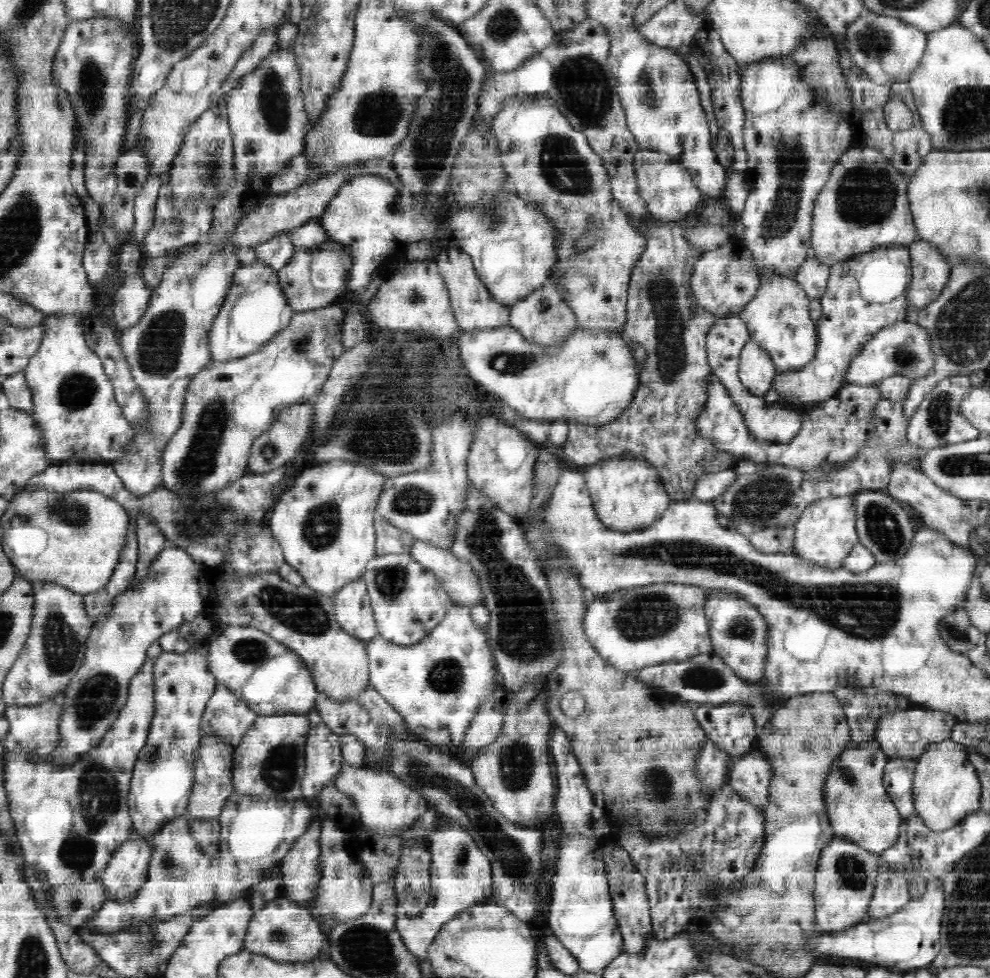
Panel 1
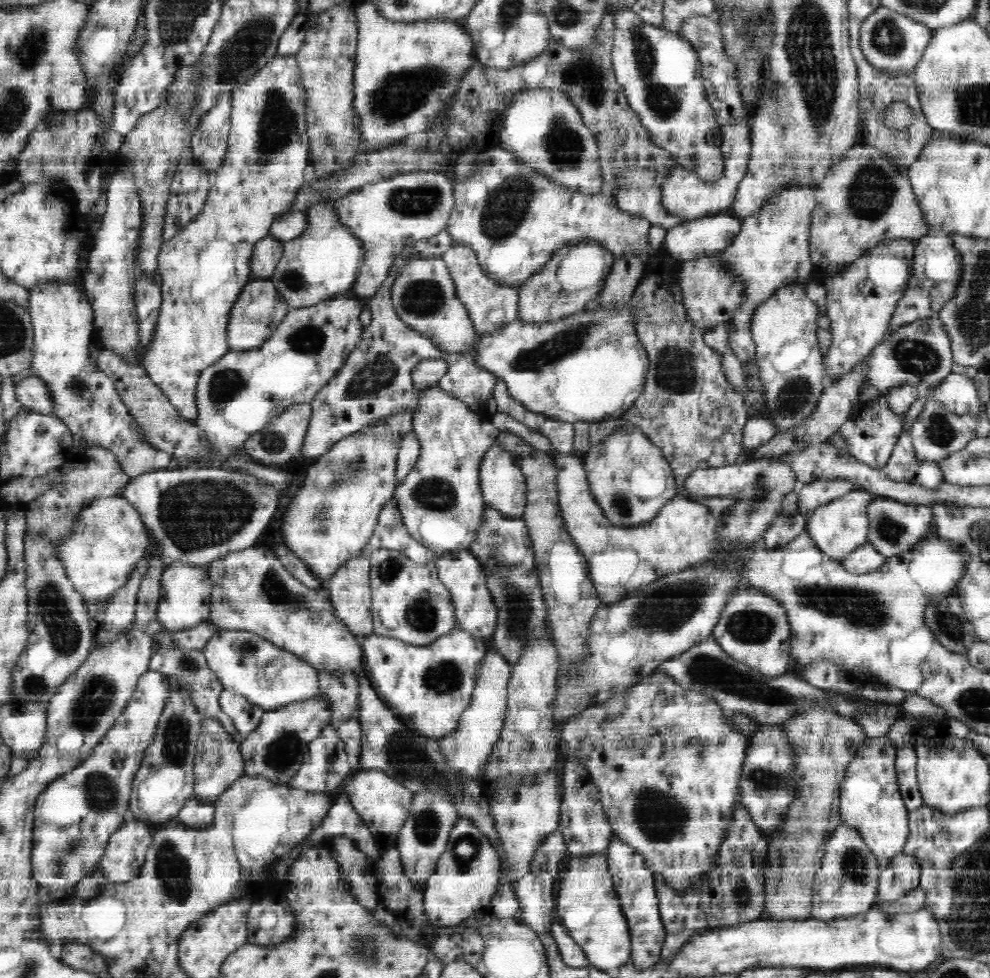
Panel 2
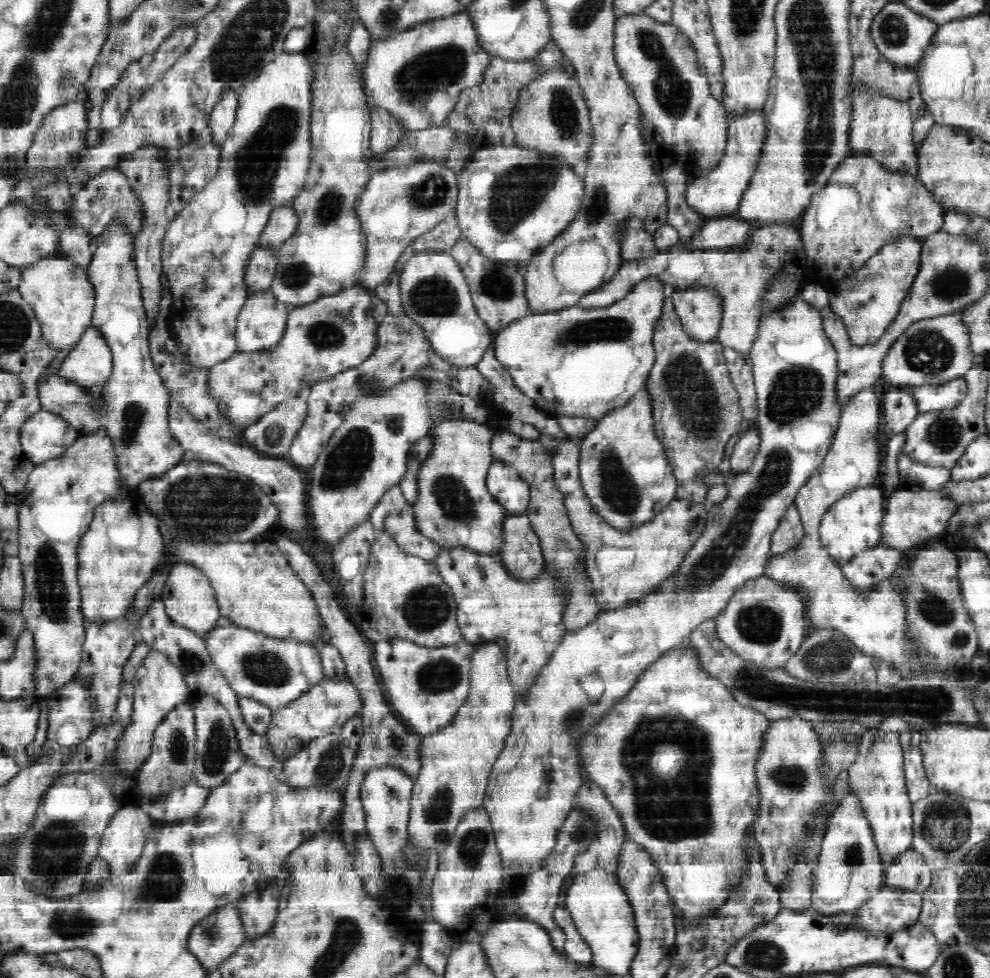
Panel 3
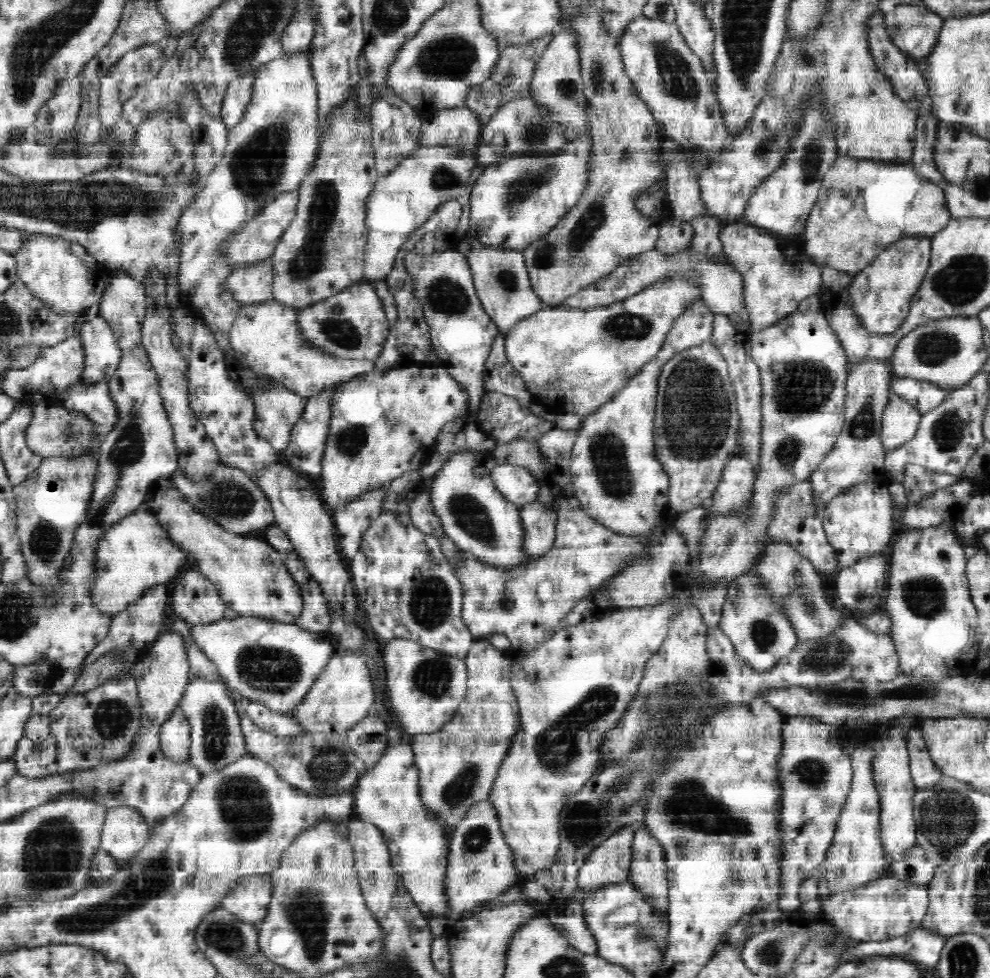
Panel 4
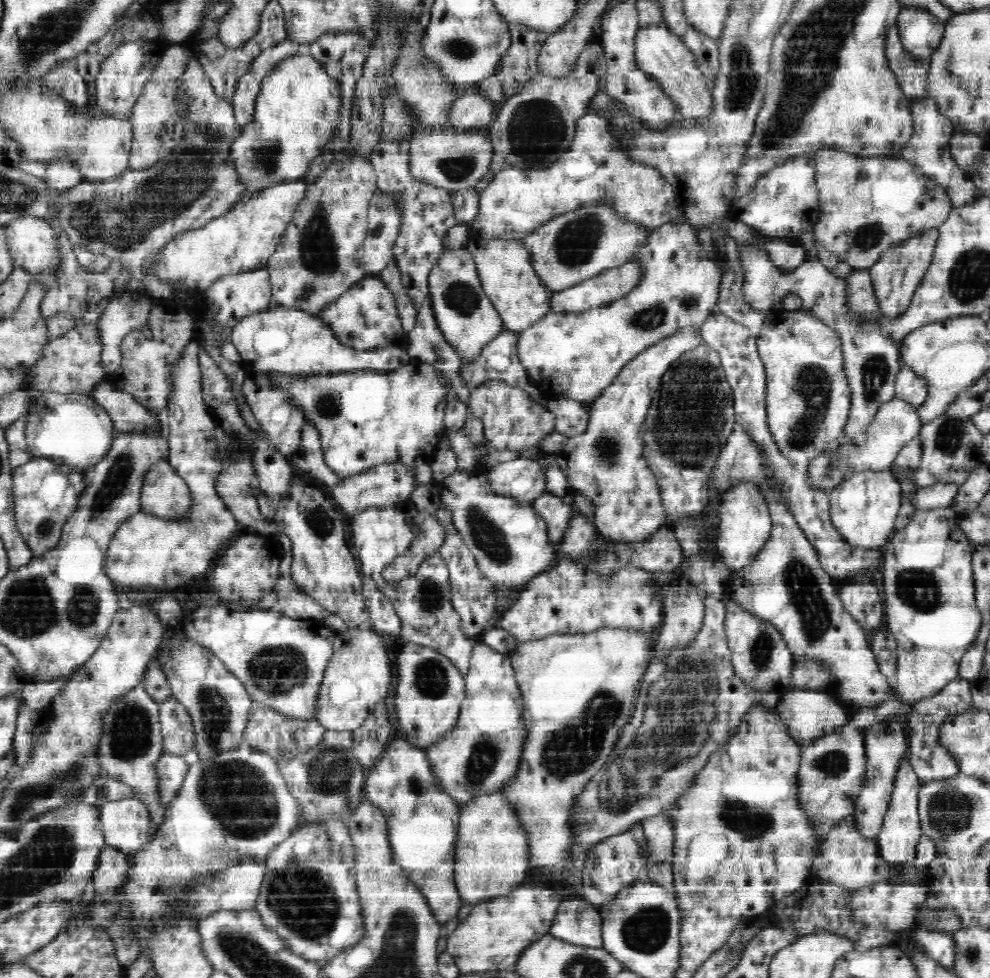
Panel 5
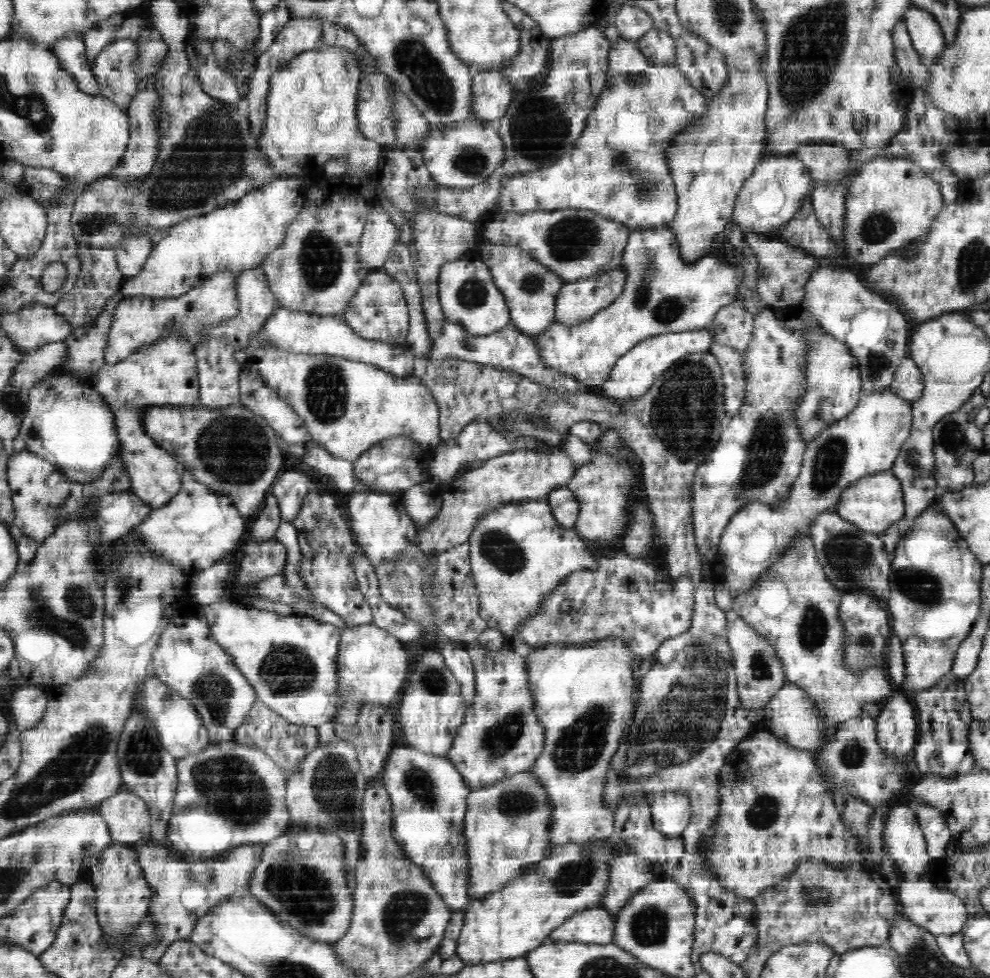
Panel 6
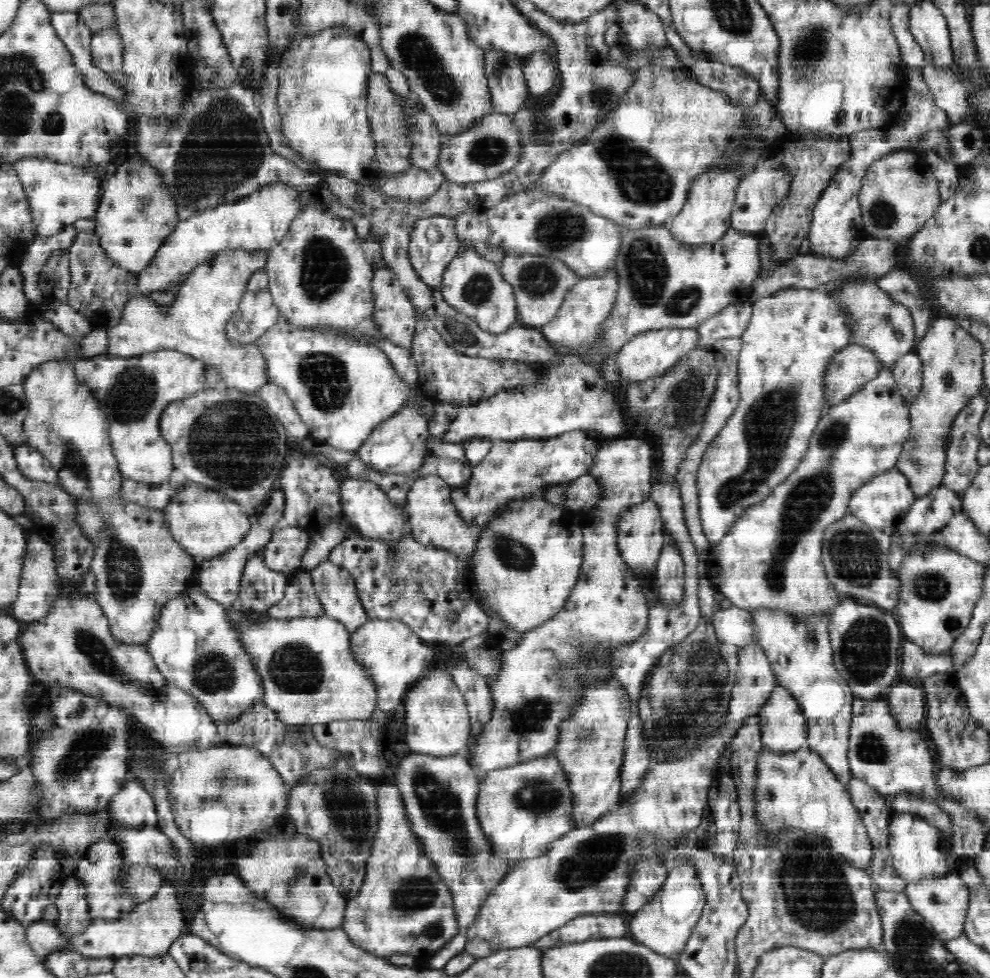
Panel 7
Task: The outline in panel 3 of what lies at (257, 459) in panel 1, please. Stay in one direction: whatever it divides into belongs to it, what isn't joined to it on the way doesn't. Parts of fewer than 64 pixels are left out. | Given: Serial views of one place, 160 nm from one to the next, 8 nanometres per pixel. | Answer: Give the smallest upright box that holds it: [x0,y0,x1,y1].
[245,395,307,457]

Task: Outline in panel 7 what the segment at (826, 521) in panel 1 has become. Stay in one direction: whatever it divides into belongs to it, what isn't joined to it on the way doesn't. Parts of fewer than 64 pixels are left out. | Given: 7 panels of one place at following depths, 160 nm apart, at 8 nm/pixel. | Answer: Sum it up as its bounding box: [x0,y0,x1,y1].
[848,467,916,532]

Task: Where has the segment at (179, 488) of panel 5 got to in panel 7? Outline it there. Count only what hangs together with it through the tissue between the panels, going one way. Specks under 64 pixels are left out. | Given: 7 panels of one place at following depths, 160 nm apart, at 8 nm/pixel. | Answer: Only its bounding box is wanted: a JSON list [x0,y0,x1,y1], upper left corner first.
[73,349,206,484]

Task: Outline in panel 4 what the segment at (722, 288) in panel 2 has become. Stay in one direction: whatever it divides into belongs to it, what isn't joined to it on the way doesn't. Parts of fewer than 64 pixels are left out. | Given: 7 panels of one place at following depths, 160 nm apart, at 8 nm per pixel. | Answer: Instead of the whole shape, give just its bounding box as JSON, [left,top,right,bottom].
[570,300,714,535]

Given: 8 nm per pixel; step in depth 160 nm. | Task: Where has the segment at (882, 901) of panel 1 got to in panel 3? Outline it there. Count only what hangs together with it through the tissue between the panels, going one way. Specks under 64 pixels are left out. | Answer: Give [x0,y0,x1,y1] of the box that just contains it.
[883,849,932,892]

